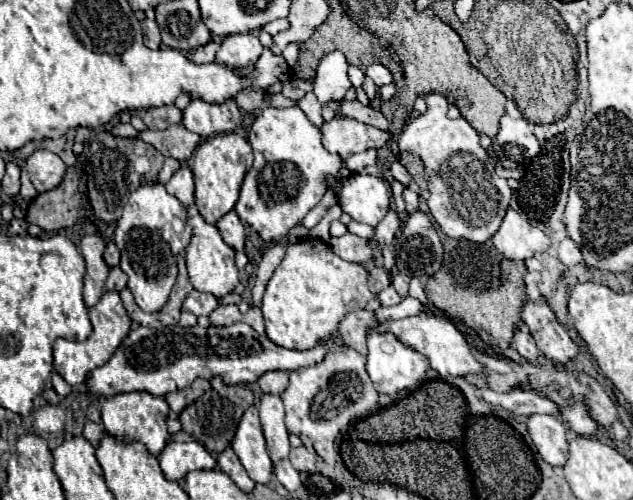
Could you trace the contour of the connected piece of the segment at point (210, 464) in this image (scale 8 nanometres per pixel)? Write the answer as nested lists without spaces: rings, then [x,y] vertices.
[[[168,442],[158,460],[168,480],[182,480],[190,470],[212,470],[216,466],[212,454],[198,442]]]

